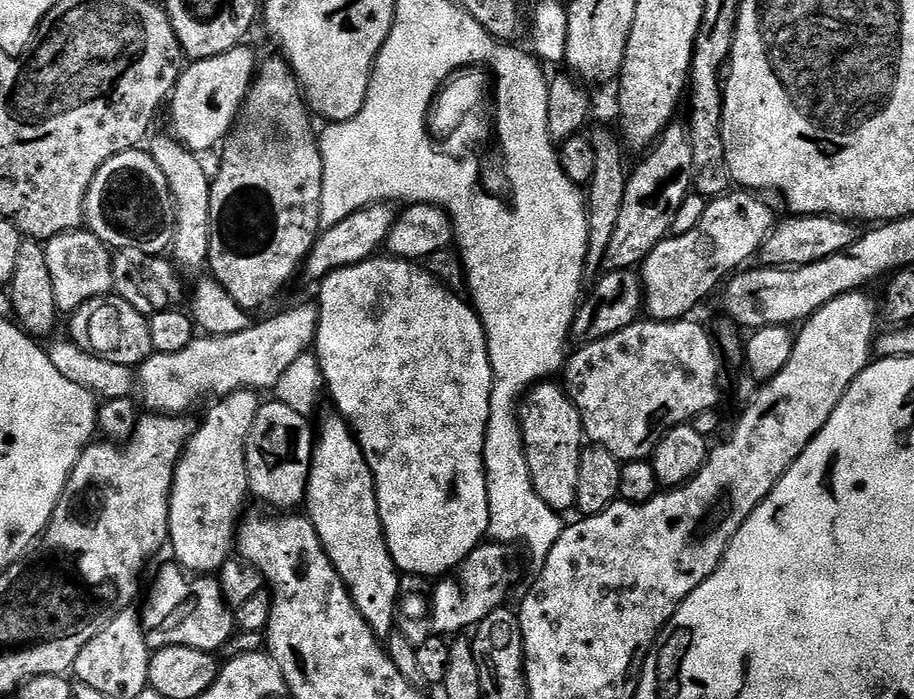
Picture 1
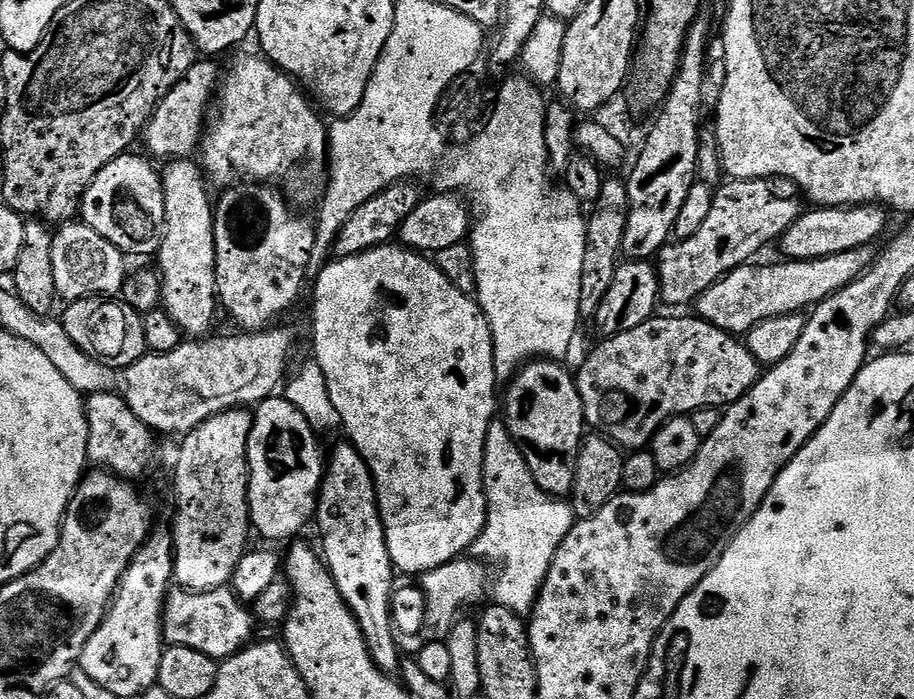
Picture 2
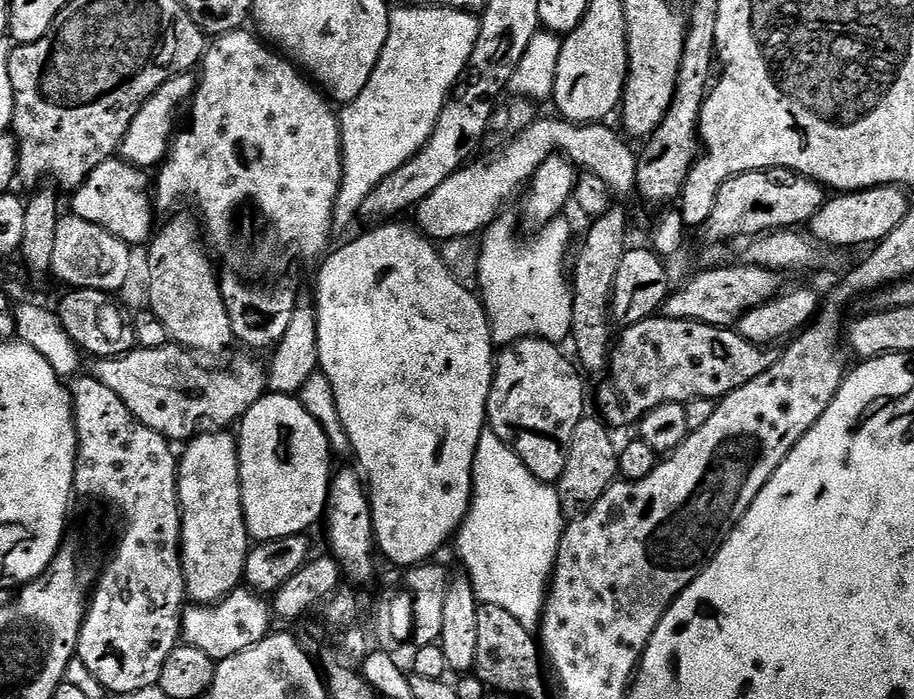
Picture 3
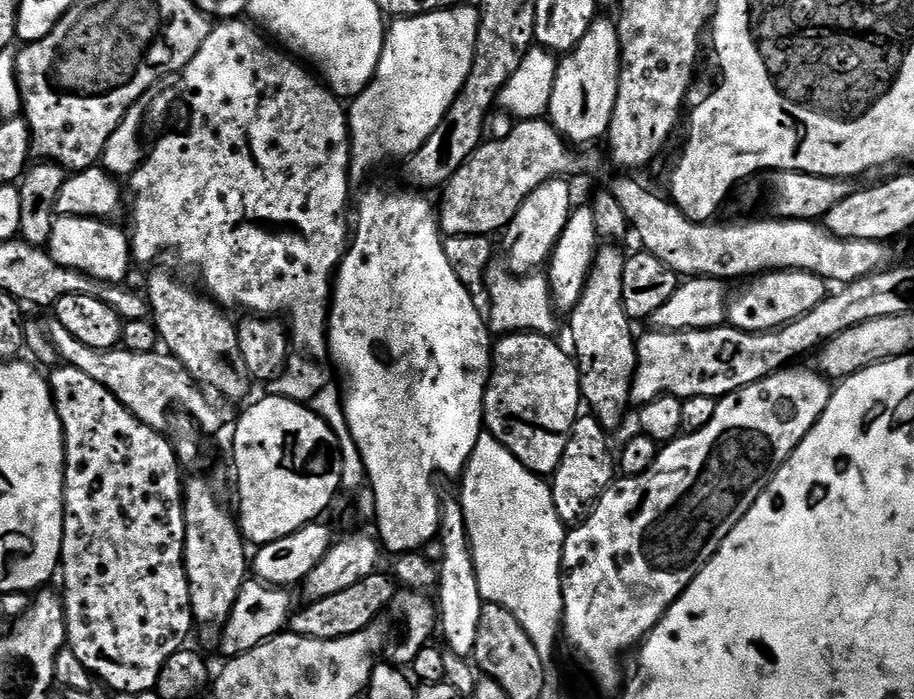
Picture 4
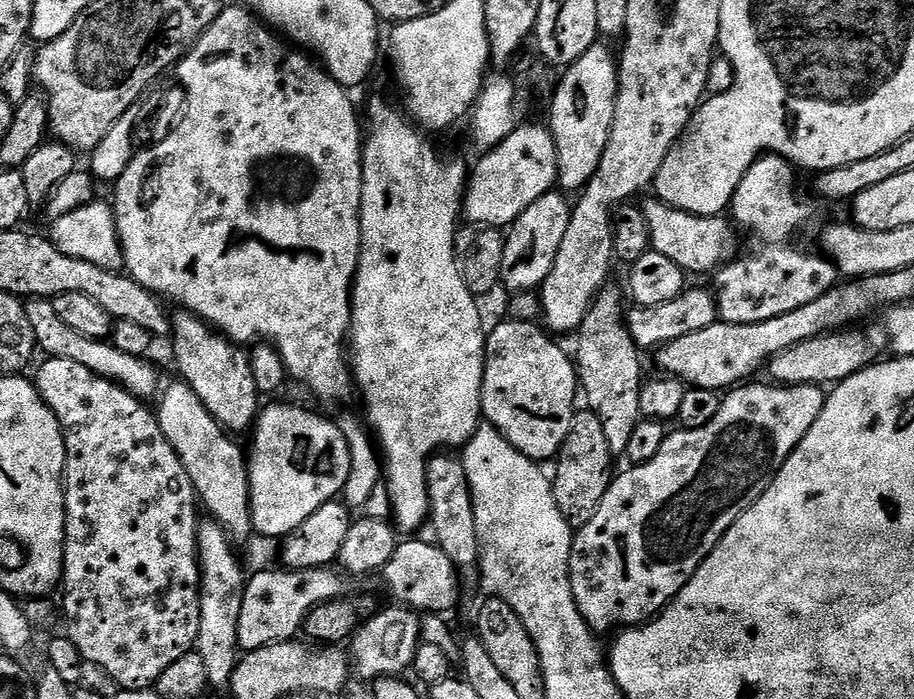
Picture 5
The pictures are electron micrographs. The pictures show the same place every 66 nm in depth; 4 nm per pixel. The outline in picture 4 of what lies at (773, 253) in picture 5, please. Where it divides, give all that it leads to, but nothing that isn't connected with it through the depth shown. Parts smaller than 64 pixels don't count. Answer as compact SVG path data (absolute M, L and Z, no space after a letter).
M786 270L785 272L761 272L749 279L740 293L728 302L727 323L743 332L773 332L775 328L786 326L802 314L810 314L818 302L830 294L829 281L812 272Z

